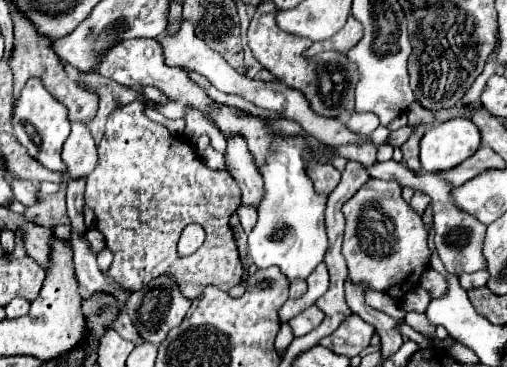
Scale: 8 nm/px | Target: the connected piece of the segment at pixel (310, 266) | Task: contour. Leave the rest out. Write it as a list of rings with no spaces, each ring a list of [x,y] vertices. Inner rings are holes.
[[[302,136],[274,138],[268,164],[262,168],[266,196],[258,208],[258,222],[248,234],[248,256],[256,268],[278,266],[288,282],[296,278],[306,280],[310,272],[324,260],[328,250],[324,226],[324,208],[328,198],[314,190],[304,172],[304,158],[308,158],[308,162],[316,162]]]

